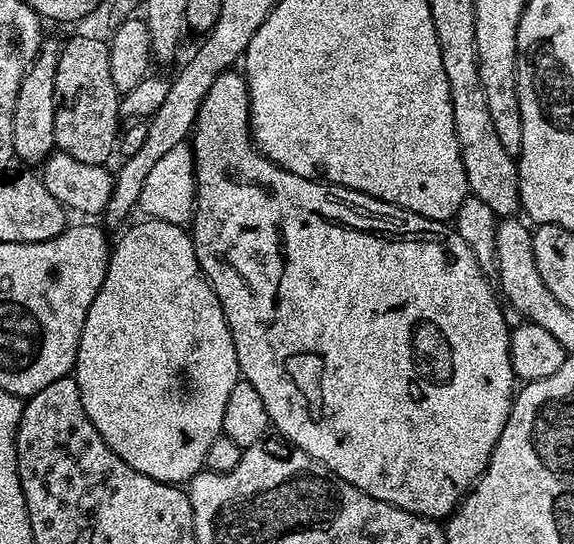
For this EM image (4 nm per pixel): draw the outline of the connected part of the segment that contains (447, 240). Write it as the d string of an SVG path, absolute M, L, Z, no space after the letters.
M227 71L221 73L212 83L212 87L202 100L202 106L198 111L198 117L194 120L192 130L192 148L194 150L194 168L192 176L196 186L196 196L194 199L194 215L192 218L192 236L194 239L194 250L196 259L202 268L202 274L210 281L214 289L216 299L220 299L220 307L224 311L224 319L232 331L232 343L236 347L236 359L238 360L239 374L252 387L256 387L260 399L264 399L264 411L268 411L270 424L276 430L279 429L281 436L289 444L295 445L300 451L304 451L312 459L316 459L328 471L332 471L340 479L352 483L360 491L364 491L372 499L380 499L389 505L400 507L404 511L416 514L417 517L428 517L431 519L446 519L462 503L462 498L474 488L482 472L488 467L492 451L504 431L504 423L508 423L510 409L514 405L514 394L516 392L516 378L512 359L510 358L510 335L512 329L505 323L503 306L496 296L495 286L486 278L487 274L482 269L480 263L473 254L472 248L461 238L460 234L453 228L448 227L445 221L433 221L427 217L416 215L407 209L401 209L395 205L390 205L386 201L377 201L375 197L369 197L363 193L357 193L354 189L344 189L341 185L331 185L321 181L309 181L306 177L296 175L287 169L281 169L275 161L269 161L263 153L259 153L254 138L250 135L250 93L246 90L246 78L241 72Z

